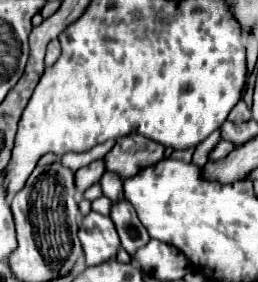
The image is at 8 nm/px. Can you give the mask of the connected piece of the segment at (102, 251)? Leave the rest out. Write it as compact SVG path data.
M90 212L88 218L84 218L80 228L80 242L86 252L86 266L96 266L112 260L120 248L112 220L96 212Z

